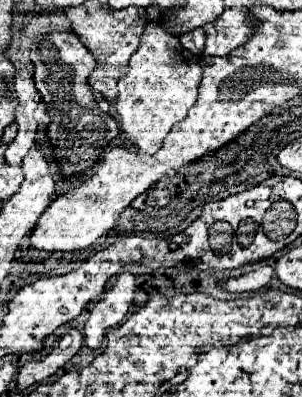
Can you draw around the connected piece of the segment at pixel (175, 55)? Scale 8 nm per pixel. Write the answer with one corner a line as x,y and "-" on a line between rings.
148,23
140,47
130,59
128,75
118,81
120,95
116,99
116,111
124,137
142,153
156,153
172,125
182,121
196,103
200,81
200,57
186,51
178,37
160,27
160,23

